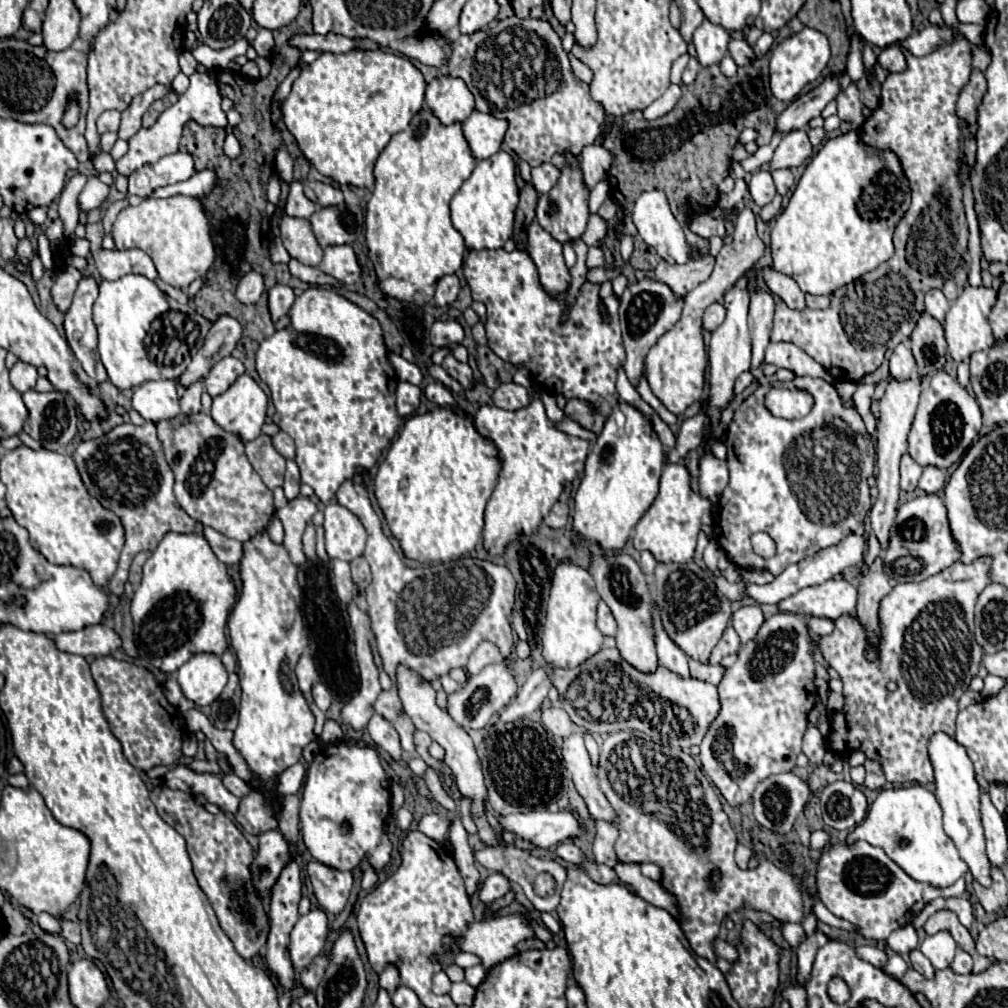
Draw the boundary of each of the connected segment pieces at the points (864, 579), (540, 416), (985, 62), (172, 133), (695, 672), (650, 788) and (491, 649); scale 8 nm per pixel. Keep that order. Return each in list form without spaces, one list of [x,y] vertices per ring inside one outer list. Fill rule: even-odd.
[[[876,558],[864,572],[860,572],[856,576],[856,580],[858,580],[858,614],[856,616],[860,618],[862,626],[868,632],[868,638],[872,642],[872,648],[868,650],[868,658],[874,660],[876,658],[874,642],[876,642],[876,636],[880,632],[880,628],[878,628],[878,604],[890,592],[890,580],[884,574],[880,558]]]
[[[538,400],[514,412],[498,406],[480,406],[474,416],[474,426],[482,438],[496,444],[502,462],[484,516],[484,548],[490,554],[502,554],[504,546],[520,532],[532,534],[538,530],[542,518],[562,494],[564,482],[572,482],[584,470],[588,442],[558,430],[558,426],[548,420],[544,404]]]
[[[974,46],[972,48],[972,54],[974,54],[974,68],[978,68],[978,70],[984,72],[990,66],[992,56],[988,54],[988,50],[984,46]]]
[[[194,72],[194,74],[190,76],[190,86],[188,86],[188,90],[178,98],[178,102],[176,102],[174,106],[166,108],[166,110],[160,114],[160,118],[156,120],[154,126],[150,126],[150,128],[140,128],[138,134],[134,134],[134,136],[128,140],[128,152],[126,152],[126,156],[122,156],[122,158],[116,162],[116,172],[122,174],[122,176],[128,176],[128,174],[132,174],[134,170],[138,170],[138,168],[144,166],[144,164],[152,164],[152,162],[160,160],[162,156],[168,156],[168,154],[178,152],[178,142],[180,142],[180,136],[182,136],[182,126],[184,126],[188,120],[196,120],[196,122],[202,124],[202,126],[226,128],[228,122],[226,122],[226,114],[224,114],[222,108],[220,108],[220,102],[222,102],[222,96],[218,94],[214,76]]]
[[[688,660],[690,662],[690,674],[696,680],[702,682],[712,682],[714,686],[720,684],[720,678],[724,678],[724,666],[710,666],[710,664],[700,664],[696,660]]]
[[[614,732],[614,734],[610,734],[610,736],[604,740],[602,750],[600,750],[600,762],[598,762],[600,788],[602,788],[602,792],[606,794],[608,802],[610,802],[612,808],[614,808],[614,814],[616,814],[614,826],[618,828],[620,836],[618,836],[618,840],[616,840],[616,844],[614,844],[614,850],[616,850],[618,862],[626,862],[626,864],[630,864],[630,862],[634,862],[634,864],[652,862],[652,864],[656,864],[656,866],[662,868],[662,886],[676,898],[678,908],[680,908],[682,916],[686,918],[686,922],[682,922],[682,930],[684,930],[684,934],[686,934],[686,938],[688,938],[688,942],[690,942],[690,948],[692,948],[698,956],[702,956],[702,958],[706,958],[706,960],[710,960],[710,962],[716,962],[716,954],[714,954],[712,942],[714,942],[714,938],[718,936],[720,924],[722,924],[722,920],[724,920],[730,912],[736,912],[736,910],[742,908],[742,906],[768,912],[768,914],[772,914],[774,918],[778,918],[780,922],[800,922],[800,920],[802,920],[802,892],[800,892],[800,884],[798,884],[796,878],[792,878],[788,872],[780,870],[780,868],[774,866],[772,862],[764,862],[764,864],[762,864],[762,870],[740,870],[738,864],[734,862],[736,834],[734,834],[734,830],[732,830],[732,826],[730,826],[730,822],[728,822],[728,816],[726,816],[724,810],[722,810],[722,804],[720,804],[720,800],[718,800],[718,796],[716,796],[712,784],[710,784],[708,778],[700,772],[700,768],[696,766],[696,762],[694,762],[690,756],[686,758],[686,762],[680,760],[680,758],[668,756],[668,764],[656,764],[656,770],[652,770],[652,768],[654,768],[654,762],[648,762],[648,760],[644,758],[644,752],[648,750],[646,746],[648,746],[648,742],[646,742],[644,738],[640,738],[640,736],[636,736],[634,732]],[[632,754],[640,754],[640,758],[642,758],[642,770],[638,770],[638,768],[634,766]]]
[[[482,642],[482,644],[472,652],[472,656],[470,656],[468,664],[466,664],[466,672],[468,672],[468,674],[478,674],[484,666],[496,664],[496,662],[502,662],[502,660],[504,660],[504,658],[500,656],[500,652],[498,652],[498,648],[496,648],[494,644]]]

